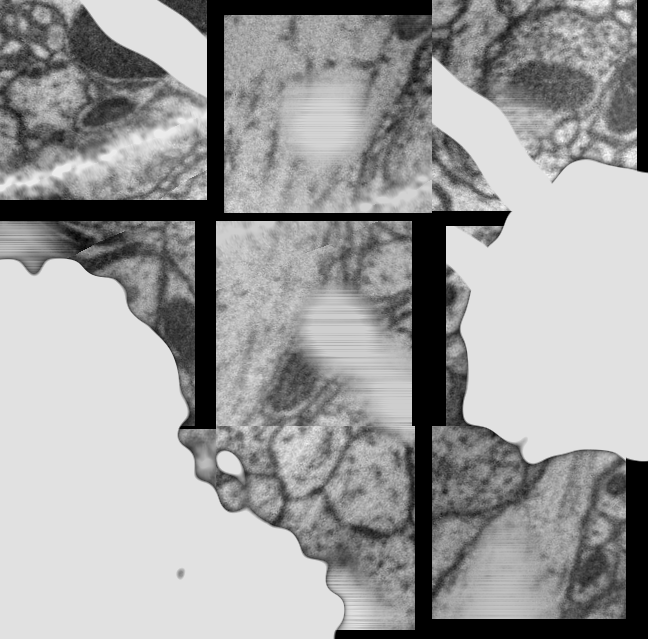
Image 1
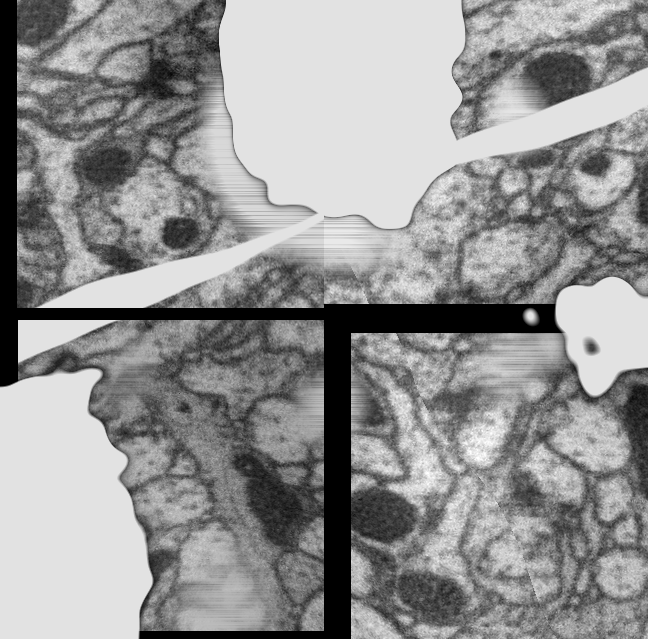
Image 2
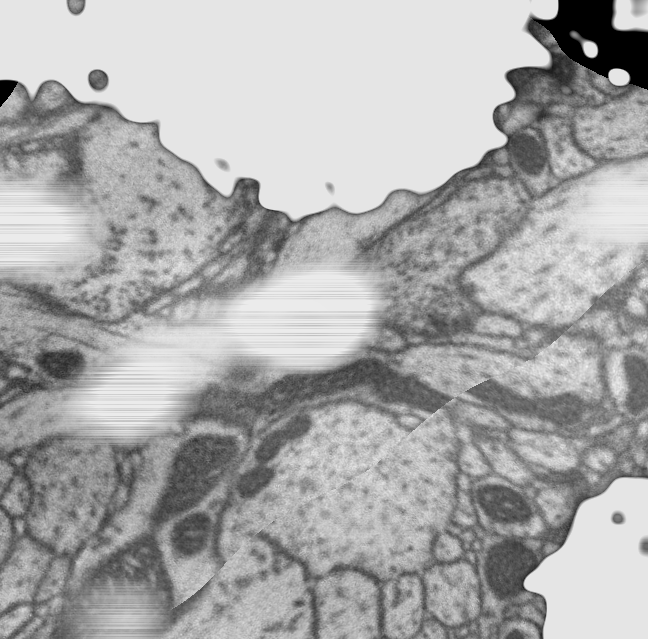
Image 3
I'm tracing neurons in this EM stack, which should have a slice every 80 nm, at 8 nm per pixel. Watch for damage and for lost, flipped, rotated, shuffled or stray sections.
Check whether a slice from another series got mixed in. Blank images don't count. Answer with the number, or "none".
2

